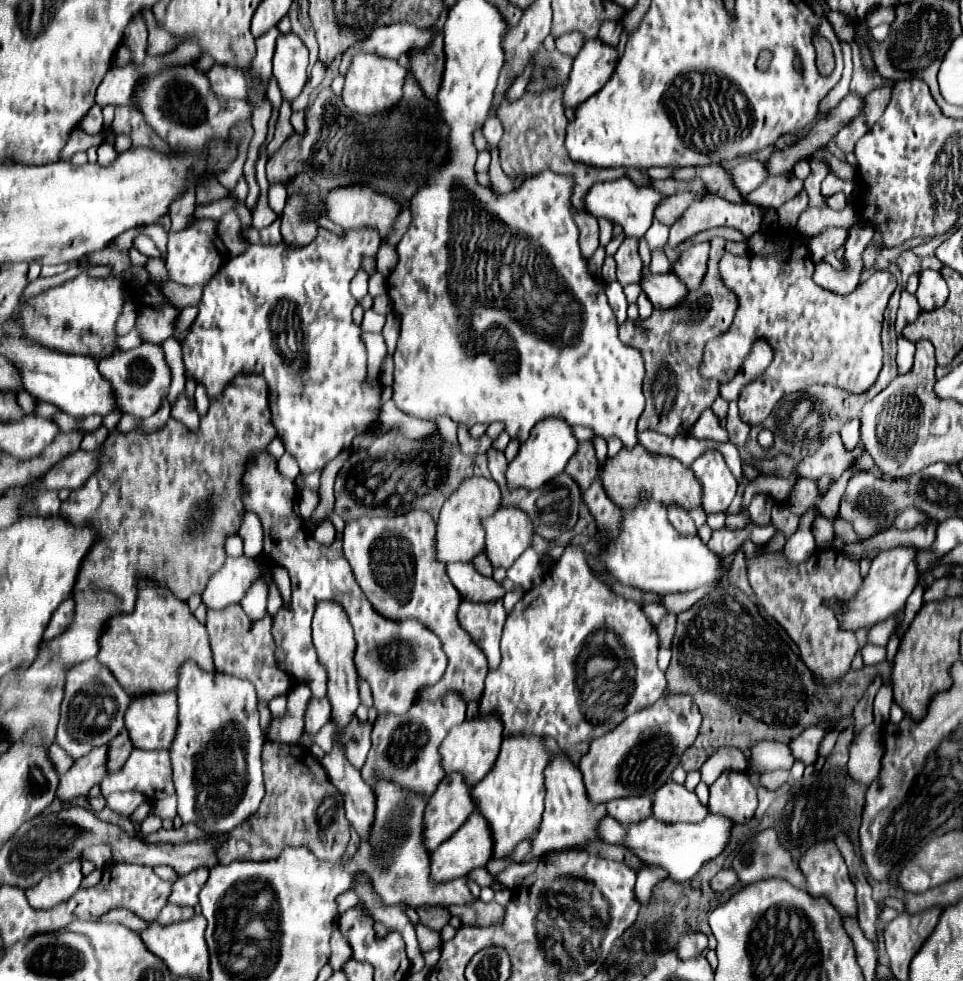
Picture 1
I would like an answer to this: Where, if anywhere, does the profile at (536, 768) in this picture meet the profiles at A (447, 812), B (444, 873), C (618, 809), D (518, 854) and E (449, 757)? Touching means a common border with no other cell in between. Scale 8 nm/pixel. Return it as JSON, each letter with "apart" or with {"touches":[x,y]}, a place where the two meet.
{"A":{"touches":[473,798]},"B":{"touches":[488,829]},"C":"apart","D":{"touches":[516,845]},"E":{"touches":[493,763]}}

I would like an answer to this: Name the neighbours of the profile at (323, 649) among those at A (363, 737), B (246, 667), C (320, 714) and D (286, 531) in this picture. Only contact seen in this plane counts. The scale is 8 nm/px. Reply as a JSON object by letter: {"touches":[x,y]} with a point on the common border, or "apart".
{"A":{"touches":[348,724]},"B":"apart","C":{"touches":[330,708]},"D":{"touches":[315,647]}}

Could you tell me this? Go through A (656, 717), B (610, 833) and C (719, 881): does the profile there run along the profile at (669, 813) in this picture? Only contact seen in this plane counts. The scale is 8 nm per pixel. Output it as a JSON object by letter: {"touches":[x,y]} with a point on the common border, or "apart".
{"A":{"touches":[659,788]},"B":"apart","C":"apart"}

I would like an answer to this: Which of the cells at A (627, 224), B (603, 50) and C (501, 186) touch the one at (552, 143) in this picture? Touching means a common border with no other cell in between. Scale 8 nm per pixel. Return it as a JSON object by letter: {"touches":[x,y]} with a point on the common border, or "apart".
{"A":{"touches":[595,183]},"B":{"touches":[562,99]},"C":{"touches":[503,169]}}

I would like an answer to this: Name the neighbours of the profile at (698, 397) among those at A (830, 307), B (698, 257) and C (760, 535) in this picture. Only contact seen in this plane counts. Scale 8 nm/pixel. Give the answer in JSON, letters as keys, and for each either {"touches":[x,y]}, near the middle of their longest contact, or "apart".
{"A":{"touches":[728,289]},"B":{"touches":[705,271]},"C":"apart"}

